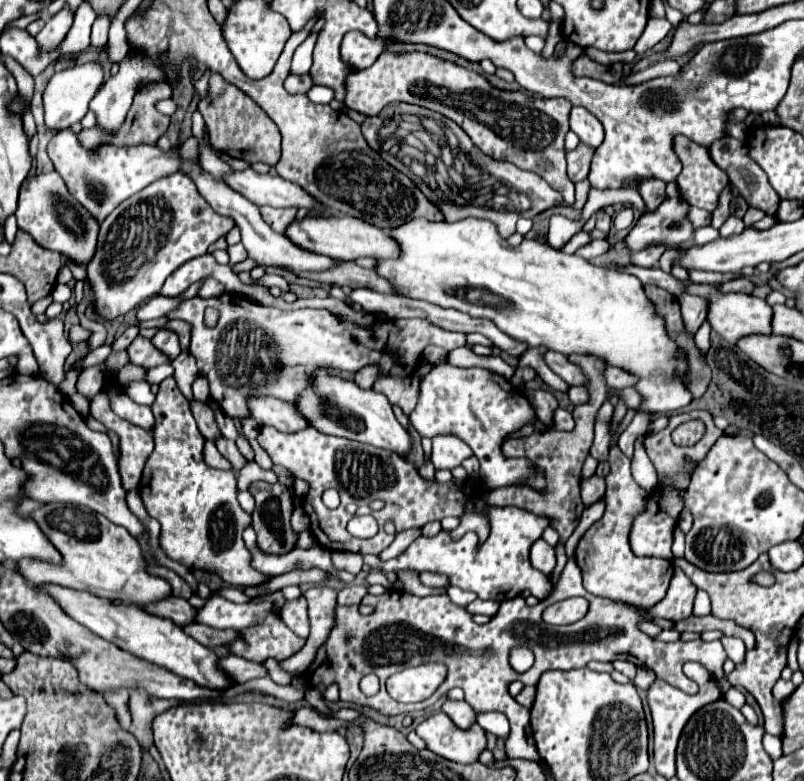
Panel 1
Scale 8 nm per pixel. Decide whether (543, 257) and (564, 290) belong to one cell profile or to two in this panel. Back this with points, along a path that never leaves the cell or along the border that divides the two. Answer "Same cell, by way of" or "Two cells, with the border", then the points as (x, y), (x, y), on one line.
Same cell, by way of (549, 274)

